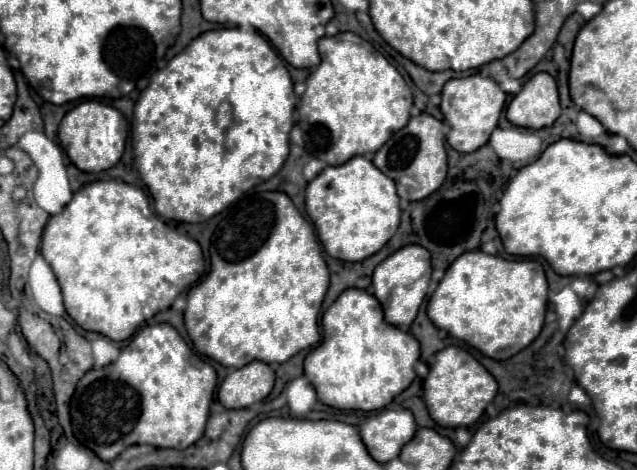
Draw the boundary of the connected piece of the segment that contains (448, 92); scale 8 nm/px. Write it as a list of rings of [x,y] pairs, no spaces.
[[[471,74],[467,78],[449,80],[441,92],[441,112],[451,126],[451,132],[447,136],[449,146],[457,152],[475,152],[477,148],[485,146],[491,132],[497,126],[505,100],[507,100],[505,92],[493,78]]]

